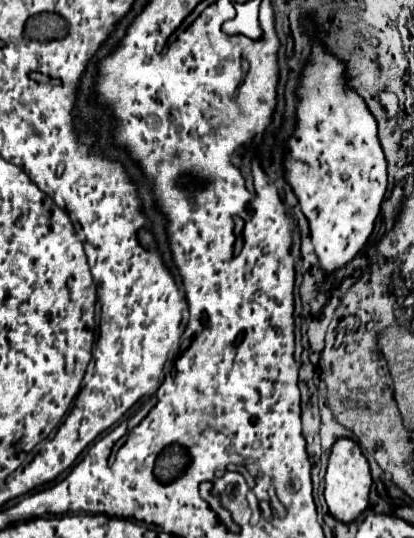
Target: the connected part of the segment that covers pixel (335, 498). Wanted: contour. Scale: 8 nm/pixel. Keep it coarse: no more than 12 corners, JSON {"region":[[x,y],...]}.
{"region":[[337,438],[325,474],[329,512],[353,522],[371,472],[353,438]]}

